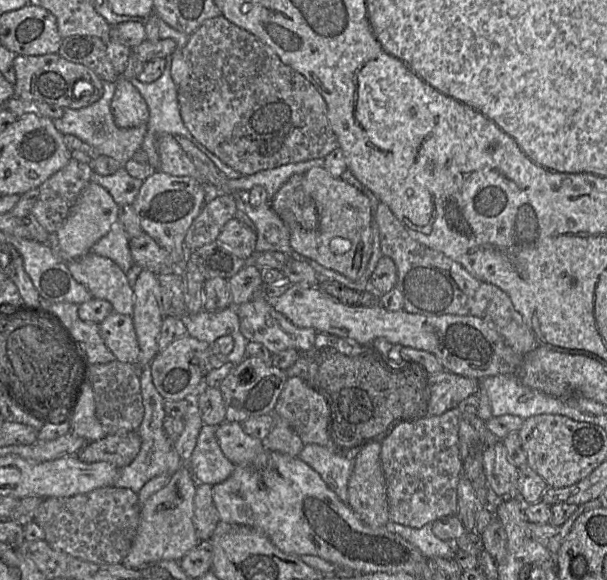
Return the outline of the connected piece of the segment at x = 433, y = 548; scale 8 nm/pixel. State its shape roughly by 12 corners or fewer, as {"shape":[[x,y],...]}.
{"shape":[[389,521],[385,527],[427,558],[454,558],[453,542],[438,539],[432,525],[414,529]]}

